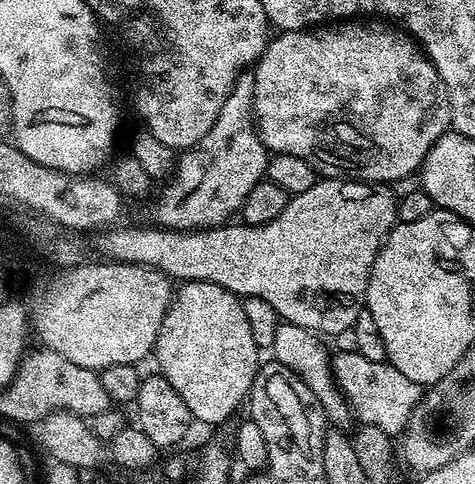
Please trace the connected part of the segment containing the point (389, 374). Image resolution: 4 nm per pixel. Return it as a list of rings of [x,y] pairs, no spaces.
[[[353,348],[332,355],[331,375],[343,398],[346,399],[354,419],[360,425],[380,428],[392,436],[402,433],[412,408],[423,395],[423,388],[398,372],[390,362],[368,360]]]

